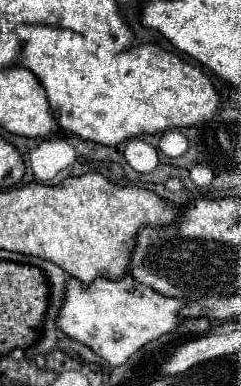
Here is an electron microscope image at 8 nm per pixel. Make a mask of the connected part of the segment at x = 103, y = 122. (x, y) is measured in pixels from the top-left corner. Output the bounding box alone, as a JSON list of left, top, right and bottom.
[17,24,219,146]

